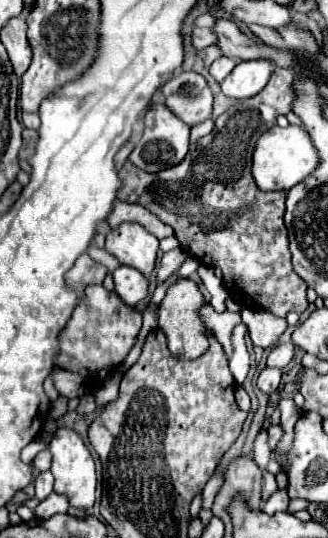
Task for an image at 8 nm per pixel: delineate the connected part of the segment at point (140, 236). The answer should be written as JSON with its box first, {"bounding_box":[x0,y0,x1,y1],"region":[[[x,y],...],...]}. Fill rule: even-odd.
{"bounding_box":[106,222,158,276],"region":[[[124,222],[106,234],[106,250],[116,256],[120,264],[132,266],[148,276],[156,264],[158,238],[140,224]]]}

